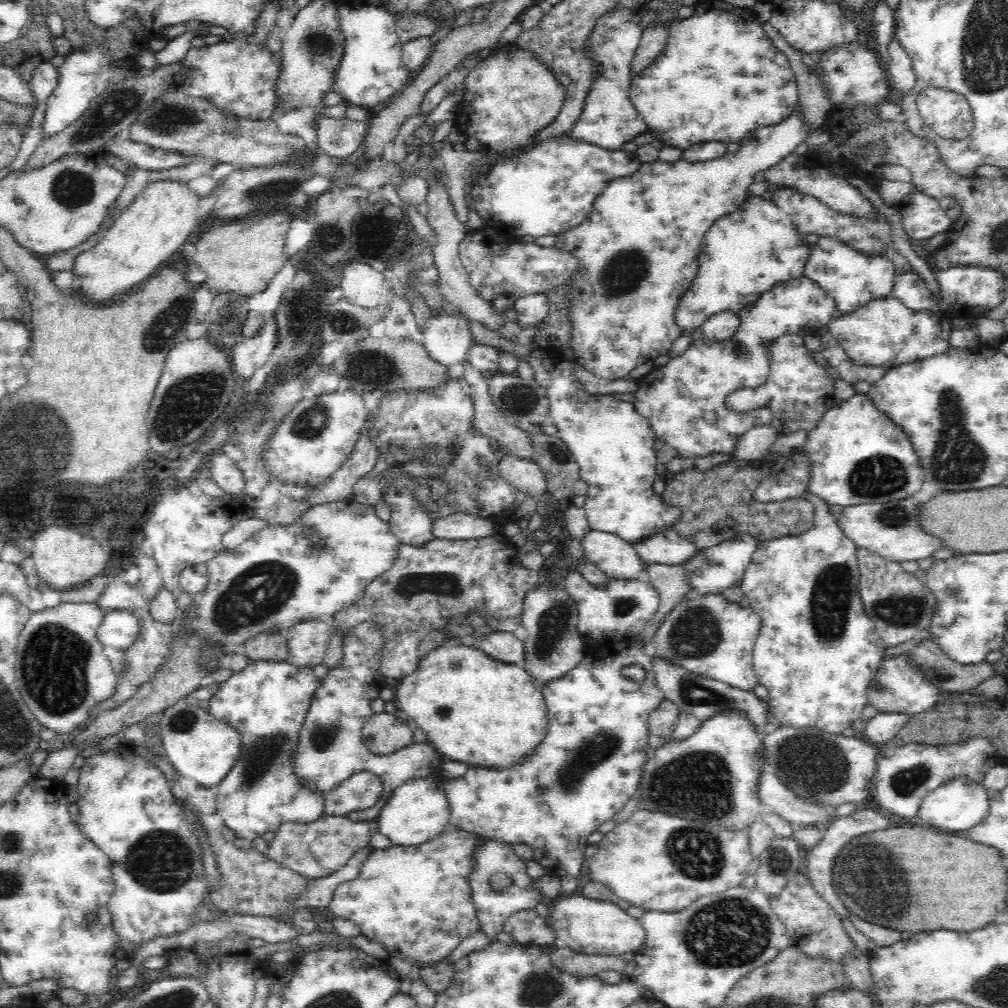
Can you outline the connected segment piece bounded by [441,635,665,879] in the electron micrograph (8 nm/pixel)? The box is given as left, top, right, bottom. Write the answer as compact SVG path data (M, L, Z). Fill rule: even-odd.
M638 635L630 636L626 642L619 643L614 646L606 647L605 650L590 658L585 655L583 661L573 668L566 676L560 680L553 680L542 686L543 699L546 705L546 728L543 734L543 739L534 747L529 755L525 756L520 762L512 763L503 767L485 767L484 765L476 765L470 763L467 766L467 771L461 777L445 778L442 786L447 798L448 807L450 808L449 824L460 828L465 832L480 835L482 838L488 838L490 841L500 841L510 845L524 844L532 851L531 859L540 864L544 869L545 875L562 879L563 877L570 876L578 878L582 872L582 865L584 864L584 857L586 847L589 846L587 840L591 834L597 832L600 826L605 822L613 820L614 816L636 796L636 788L638 787L640 778L640 769L643 762L649 757L648 748L650 748L650 732L647 727L647 722L650 713L658 708L658 705L665 700L664 693L658 688L655 674L653 671L654 663L652 663L652 655L648 654L646 641ZM626 663L632 663L642 666L646 671L646 678L642 684L626 680L621 675L621 668Z

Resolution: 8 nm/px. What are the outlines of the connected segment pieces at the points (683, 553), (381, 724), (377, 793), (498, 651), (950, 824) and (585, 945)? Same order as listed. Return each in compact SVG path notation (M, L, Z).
M673 527L653 532L631 545L644 563L668 566L681 565L698 552L698 548L684 540Z
M383 711L366 720L361 730L364 746L378 756L388 756L414 743L413 727L400 714Z
M359 772L325 795L323 812L325 816L347 817L357 809L373 808L382 794L382 781L376 775Z
M489 632L479 638L477 646L493 659L505 663L519 663L524 660L524 643L513 632Z
M956 777L938 787L934 792L926 794L918 808L914 822L924 827L932 827L938 832L958 832L968 830L984 820L988 816L990 808L989 794L980 782L972 782L966 777Z
M568 896L554 904L548 920L557 944L584 955L618 957L620 954L638 952L645 940L639 919L630 916L622 908L610 902L598 902L584 896Z

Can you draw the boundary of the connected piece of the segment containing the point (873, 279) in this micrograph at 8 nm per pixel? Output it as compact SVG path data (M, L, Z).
M820 237L816 244L812 246L812 256L810 260L806 262L804 268L804 276L814 280L820 285L820 288L824 289L824 292L830 294L836 300L836 312L834 312L834 318L836 315L845 312L852 312L861 306L866 306L869 302L876 299L884 298L886 295L890 295L896 276L896 267L894 262L888 259L885 254L878 255L878 253L866 254L862 251L856 251L854 247L850 247L848 243L840 241L836 237Z

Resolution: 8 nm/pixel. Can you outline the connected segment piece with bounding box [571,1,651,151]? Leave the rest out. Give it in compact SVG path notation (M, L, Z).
M616 5L609 8L585 40L587 59L593 64L591 88L584 99L584 108L575 122L571 136L588 144L599 145L609 151L620 150L630 142L649 131L648 126L629 99L629 86L632 80L632 62L644 31L651 25L646 23L650 5Z

